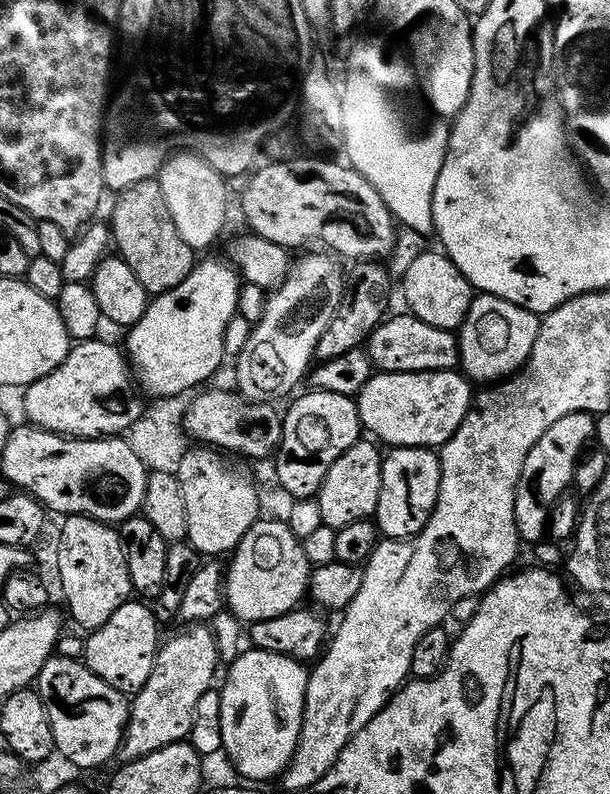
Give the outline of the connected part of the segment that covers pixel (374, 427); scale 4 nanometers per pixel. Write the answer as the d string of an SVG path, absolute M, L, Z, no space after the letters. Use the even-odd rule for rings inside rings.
M460 370L377 371L365 382L354 399L360 415L361 429L381 445L394 448L414 446L436 450L447 443L462 426L472 406L474 388L468 377Z

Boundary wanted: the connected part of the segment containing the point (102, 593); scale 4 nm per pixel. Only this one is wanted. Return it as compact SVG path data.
M69 516L63 521L65 524L60 528L60 536L64 539L64 545L56 552L56 572L60 575L60 588L64 591L64 600L68 603L68 612L72 615L72 620L76 624L81 624L84 630L91 630L102 626L102 622L106 622L106 618L110 618L110 614L114 614L114 610L118 610L118 606L125 604L133 595L132 579L130 578L130 570L128 569L128 559L124 553L124 541L117 529L111 524L103 524L100 520L95 520L89 516Z

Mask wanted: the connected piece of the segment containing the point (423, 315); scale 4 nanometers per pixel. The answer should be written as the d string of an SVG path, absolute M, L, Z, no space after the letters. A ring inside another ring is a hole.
M443 251L420 252L404 268L404 277L400 280L400 292L404 295L404 304L411 315L435 328L459 329L468 312L474 295L474 289L468 279L454 266L450 257Z

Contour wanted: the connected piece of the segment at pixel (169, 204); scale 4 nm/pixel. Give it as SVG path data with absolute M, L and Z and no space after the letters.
M180 152L169 160L167 157L161 163L158 179L162 186L162 195L166 198L166 207L170 209L170 218L174 218L174 226L178 226L182 242L186 242L193 250L200 250L210 247L224 228L224 219L228 216L229 181L221 176L218 170L214 170L214 166L207 164L203 156L192 152Z

